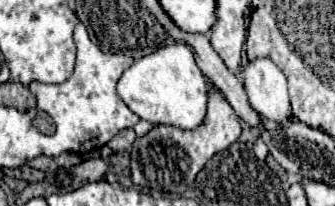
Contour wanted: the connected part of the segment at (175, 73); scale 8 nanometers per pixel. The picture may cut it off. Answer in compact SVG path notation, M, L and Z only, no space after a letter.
M186 44L160 48L136 60L118 80L118 94L134 114L152 124L170 124L180 130L194 130L206 120L208 84Z

